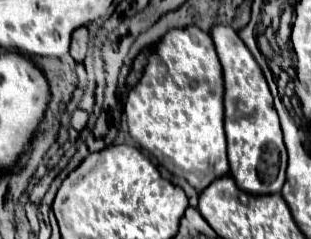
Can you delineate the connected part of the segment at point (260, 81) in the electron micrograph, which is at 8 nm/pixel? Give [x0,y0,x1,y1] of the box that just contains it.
[211,26,287,194]

